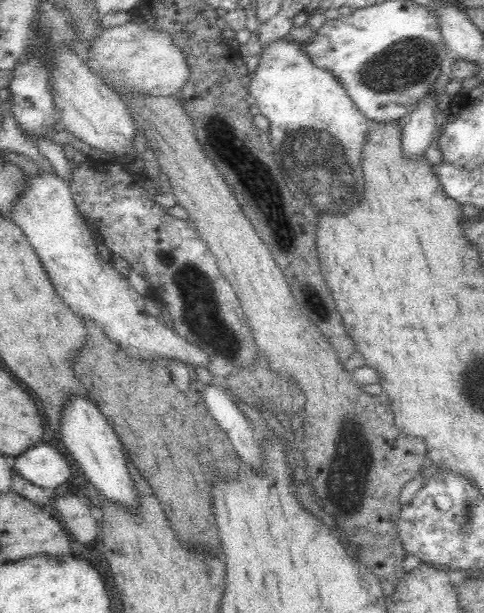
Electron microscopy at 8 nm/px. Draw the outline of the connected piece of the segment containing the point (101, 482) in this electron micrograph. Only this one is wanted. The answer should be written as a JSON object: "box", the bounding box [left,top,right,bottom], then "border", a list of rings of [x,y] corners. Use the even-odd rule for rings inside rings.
{"box":[59,394,139,510],"border":[[[72,394],[65,401],[59,426],[62,437],[61,447],[72,454],[79,469],[82,469],[82,475],[100,494],[104,495],[104,498],[132,510],[139,508],[135,485],[125,464],[126,457],[121,441],[114,433],[108,419],[100,412],[97,403],[90,397],[84,398],[80,394]]]}

